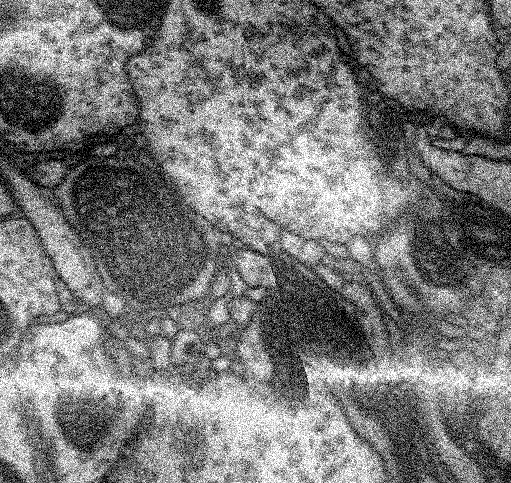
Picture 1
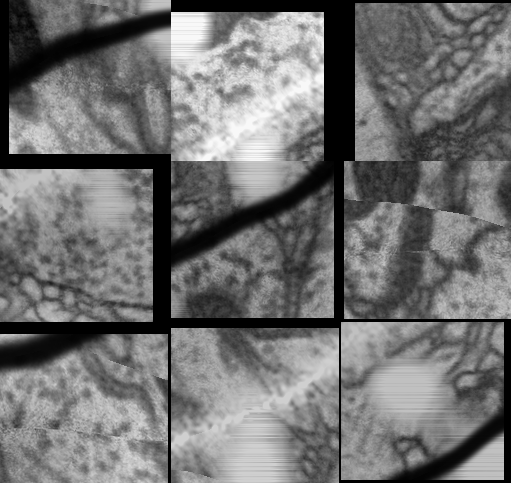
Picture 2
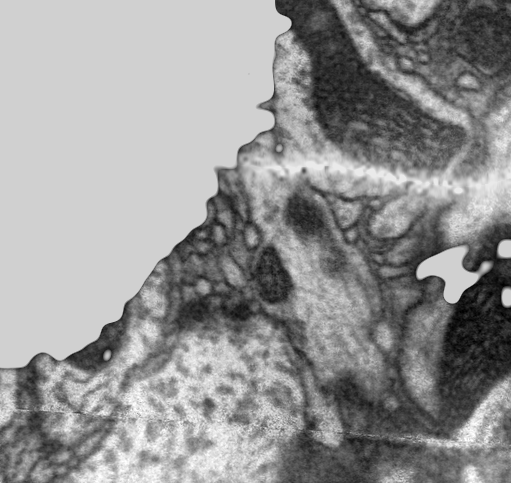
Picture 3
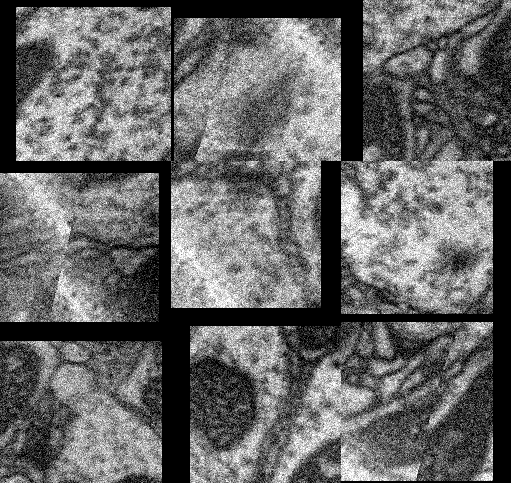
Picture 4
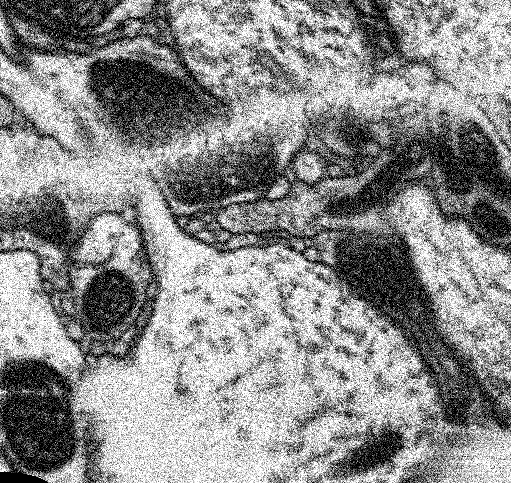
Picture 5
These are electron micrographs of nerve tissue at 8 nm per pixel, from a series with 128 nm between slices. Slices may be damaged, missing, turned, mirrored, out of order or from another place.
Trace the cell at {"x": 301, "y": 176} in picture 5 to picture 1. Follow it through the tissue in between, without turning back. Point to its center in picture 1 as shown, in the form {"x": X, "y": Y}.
{"x": 256, "y": 271}

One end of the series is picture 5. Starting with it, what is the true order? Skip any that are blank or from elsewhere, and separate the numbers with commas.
5, 1, 4, 3, 2

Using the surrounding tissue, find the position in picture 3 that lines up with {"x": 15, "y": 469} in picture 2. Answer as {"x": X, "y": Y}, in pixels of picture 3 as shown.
{"x": 249, "y": 463}

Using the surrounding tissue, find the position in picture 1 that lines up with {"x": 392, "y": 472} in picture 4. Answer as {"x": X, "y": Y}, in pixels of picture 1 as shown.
{"x": 412, "y": 227}

